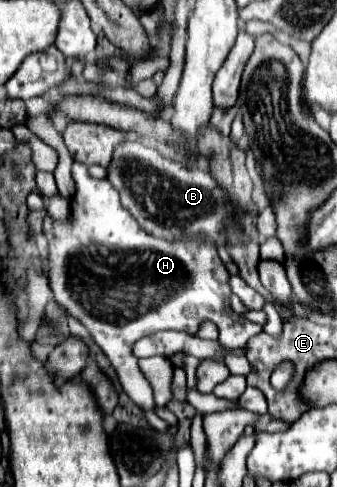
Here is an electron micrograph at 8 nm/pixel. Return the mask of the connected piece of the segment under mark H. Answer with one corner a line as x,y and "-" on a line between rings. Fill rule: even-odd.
79,162
73,164
73,180
77,186
75,196
71,198
69,218
65,222
57,222
55,218
43,218
43,234
47,238
47,268
49,268
49,286
55,294
55,302
67,310
69,316
77,318
93,336
93,340
101,346
101,350
111,360
113,368
119,374
119,382
129,398
145,408
153,410
153,390
147,378
139,372
137,358
133,358
133,342
147,334
159,330
183,330
195,334
203,320
211,320
219,326
219,342
225,348
241,348
249,342
249,338
257,336
263,328
259,324
247,322
241,318
237,322
235,312
231,308
231,286
229,272
221,258
217,256
217,248
207,240
181,240
167,242
145,234
135,220
129,220
129,214
119,202
119,194
107,180
91,178
87,166
-
97,246
113,248
117,252
97,252

